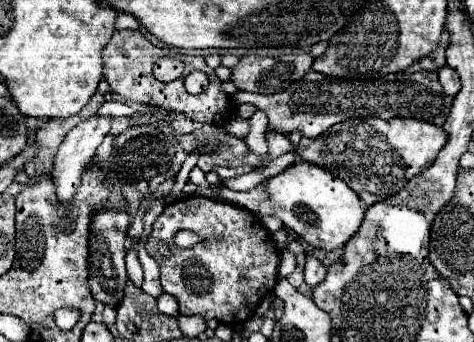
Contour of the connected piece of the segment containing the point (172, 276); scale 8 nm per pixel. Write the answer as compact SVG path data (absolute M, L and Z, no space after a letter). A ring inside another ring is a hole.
M199 195L179 199L165 207L161 217L153 223L147 253L159 263L163 291L177 297L181 315L201 315L205 321L217 319L225 325L239 325L251 317L259 301L273 291L281 261L281 251L257 215L237 205ZM183 229L197 233L207 239L207 243L197 243L191 249L177 247L173 237ZM159 241L171 245L173 255L169 259L157 253Z

